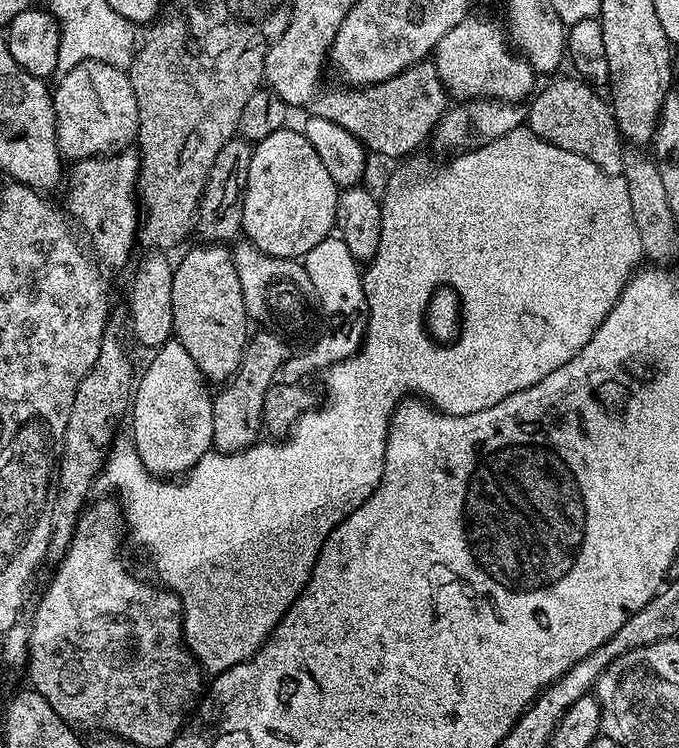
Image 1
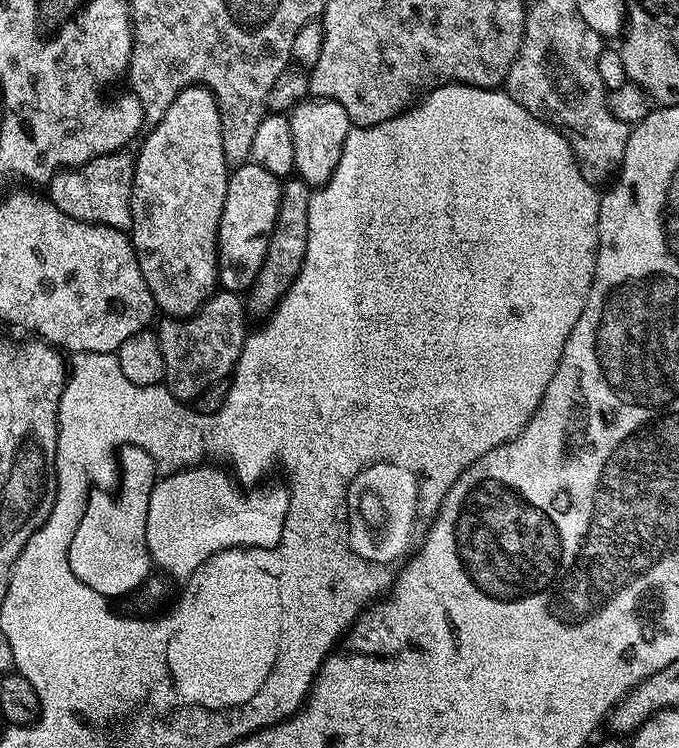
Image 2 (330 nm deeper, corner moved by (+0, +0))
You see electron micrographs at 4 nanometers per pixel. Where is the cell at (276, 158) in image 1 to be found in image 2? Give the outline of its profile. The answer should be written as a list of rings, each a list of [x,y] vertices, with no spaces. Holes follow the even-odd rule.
[[[245,162],[231,169],[216,239],[216,279],[223,291],[244,294],[255,282],[266,258],[268,235],[278,216],[281,187],[281,177],[257,164]]]

